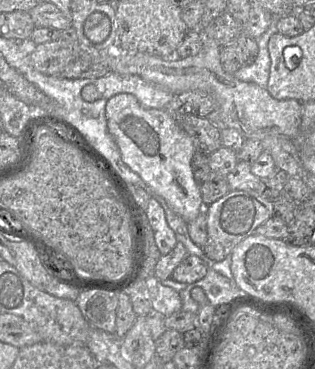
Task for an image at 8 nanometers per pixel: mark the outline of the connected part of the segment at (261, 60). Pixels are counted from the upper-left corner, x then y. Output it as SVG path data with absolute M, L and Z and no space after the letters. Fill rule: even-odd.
M275 18L270 27L257 39L258 53L255 59L238 69L233 74L235 78L243 82L255 83L265 89L267 88L270 69L268 42L270 37L277 32L277 19Z

